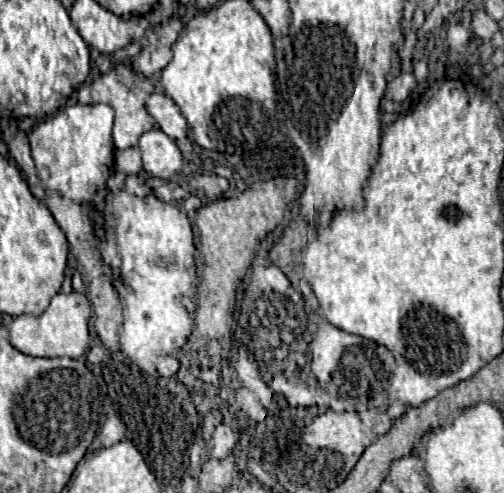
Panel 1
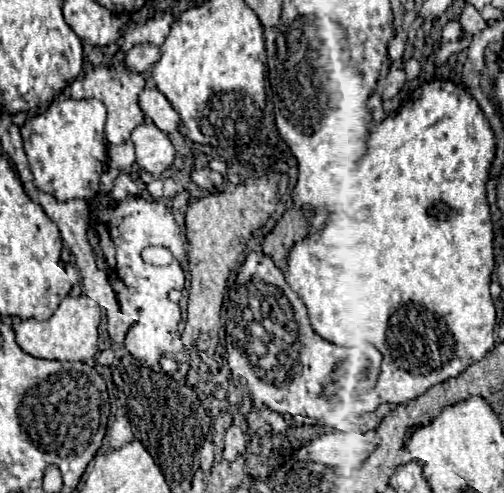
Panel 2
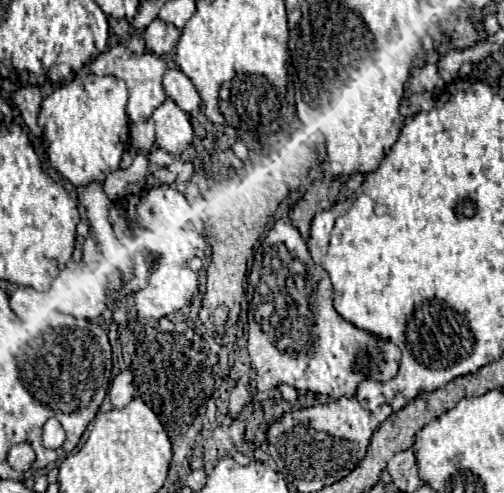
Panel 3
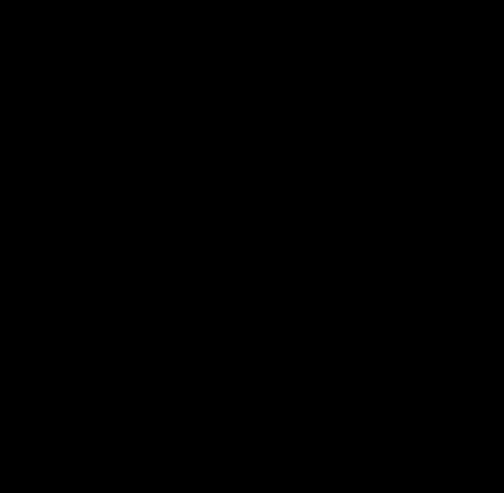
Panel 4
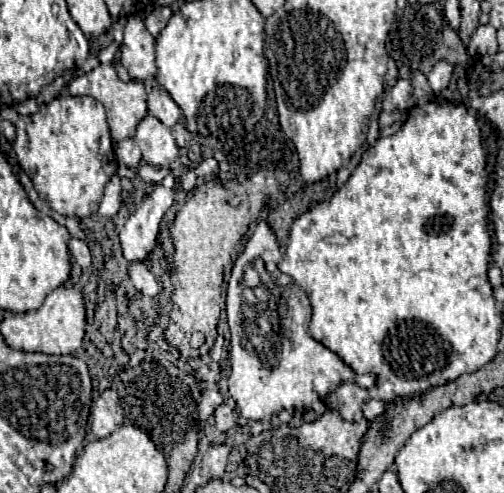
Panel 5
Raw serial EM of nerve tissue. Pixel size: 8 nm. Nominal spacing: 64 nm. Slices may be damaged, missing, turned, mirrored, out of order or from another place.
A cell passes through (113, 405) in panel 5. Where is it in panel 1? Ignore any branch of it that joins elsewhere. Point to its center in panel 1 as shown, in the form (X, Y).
(114, 432)

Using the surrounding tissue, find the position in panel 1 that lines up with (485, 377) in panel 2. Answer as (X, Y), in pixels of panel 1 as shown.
(495, 379)

